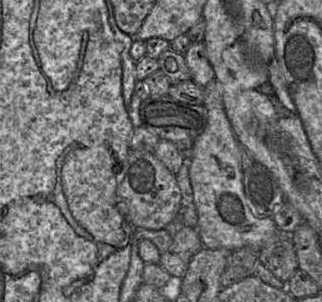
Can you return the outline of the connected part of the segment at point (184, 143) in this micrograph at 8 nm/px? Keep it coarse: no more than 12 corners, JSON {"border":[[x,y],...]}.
{"border":[[168,95],[142,100],[143,125],[190,158],[207,110]]}

